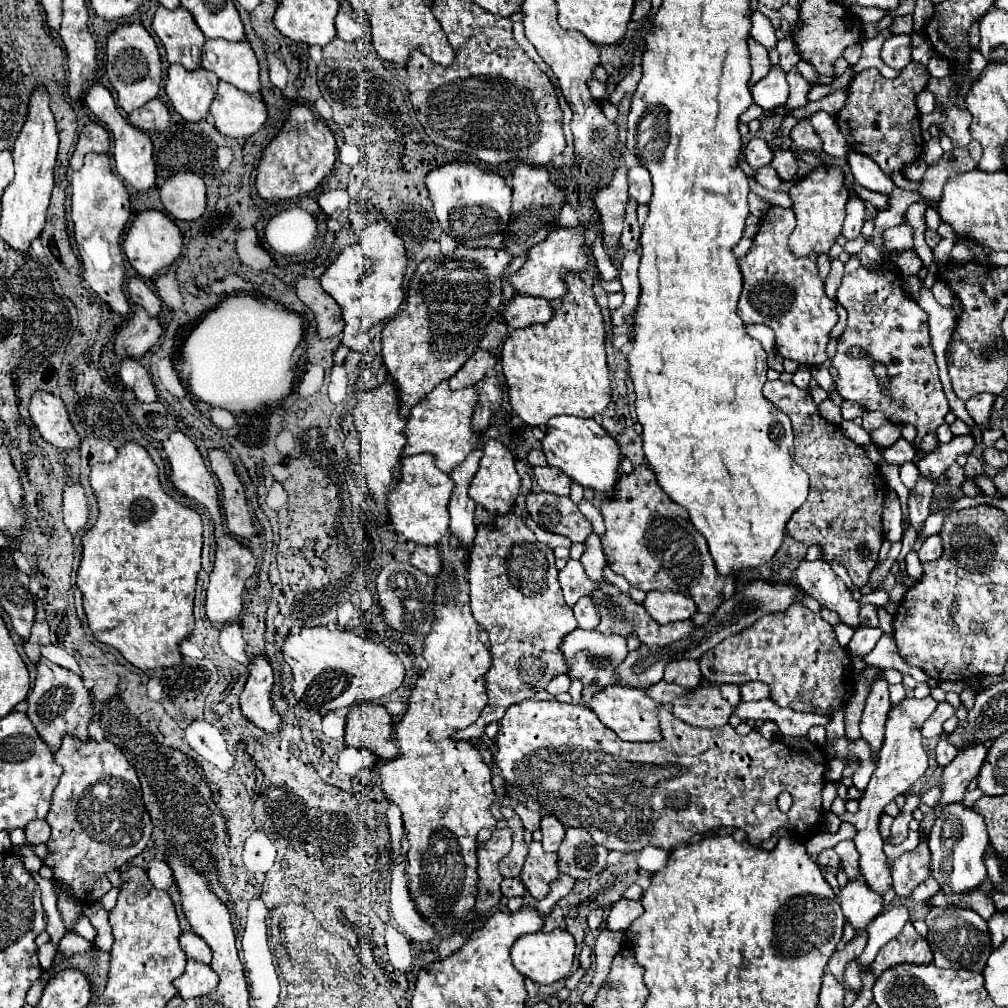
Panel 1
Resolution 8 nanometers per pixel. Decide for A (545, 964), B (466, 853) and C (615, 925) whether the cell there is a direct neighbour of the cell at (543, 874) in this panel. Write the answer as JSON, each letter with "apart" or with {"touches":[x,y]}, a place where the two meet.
{"A":"apart","B":"apart","C":"apart"}

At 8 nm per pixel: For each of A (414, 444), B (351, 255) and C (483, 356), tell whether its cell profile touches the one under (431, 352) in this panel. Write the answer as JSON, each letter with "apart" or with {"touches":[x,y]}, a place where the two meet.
{"A":{"touches":[424,396]},"B":{"touches":[395,313]},"C":{"touches":[463,363]}}

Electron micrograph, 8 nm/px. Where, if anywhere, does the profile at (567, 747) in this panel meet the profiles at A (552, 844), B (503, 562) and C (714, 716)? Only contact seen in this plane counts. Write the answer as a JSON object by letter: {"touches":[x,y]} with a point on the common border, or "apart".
{"A":{"touches":[556,818]},"B":{"touches":[513,703]},"C":{"touches":[692,724]}}

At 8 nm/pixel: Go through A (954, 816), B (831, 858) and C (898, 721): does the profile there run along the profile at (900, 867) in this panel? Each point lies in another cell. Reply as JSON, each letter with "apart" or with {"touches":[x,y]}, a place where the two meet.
{"A":{"touches":[929,853]},"B":"apart","C":{"touches":[891,877]}}

